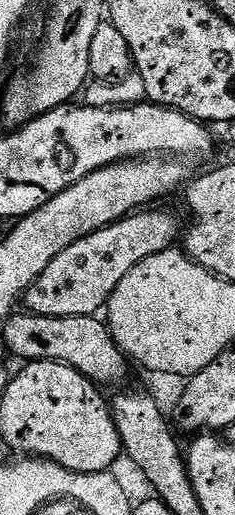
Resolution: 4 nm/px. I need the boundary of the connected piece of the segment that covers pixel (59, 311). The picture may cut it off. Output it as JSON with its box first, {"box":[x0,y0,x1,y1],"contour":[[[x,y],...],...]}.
{"box":[26,207,182,317],"contour":[[[160,207],[130,213],[121,221],[107,225],[105,229],[94,231],[90,235],[78,239],[78,243],[66,247],[66,251],[62,251],[62,255],[53,259],[50,267],[46,267],[46,271],[42,271],[42,275],[29,287],[26,294],[27,308],[38,317],[97,316],[107,306],[108,300],[112,298],[112,292],[118,287],[118,283],[122,283],[122,279],[126,279],[126,275],[130,275],[130,271],[134,271],[134,267],[138,267],[138,263],[159,253],[164,253],[181,240],[182,229],[180,233],[179,219],[164,209],[156,208]]]}

